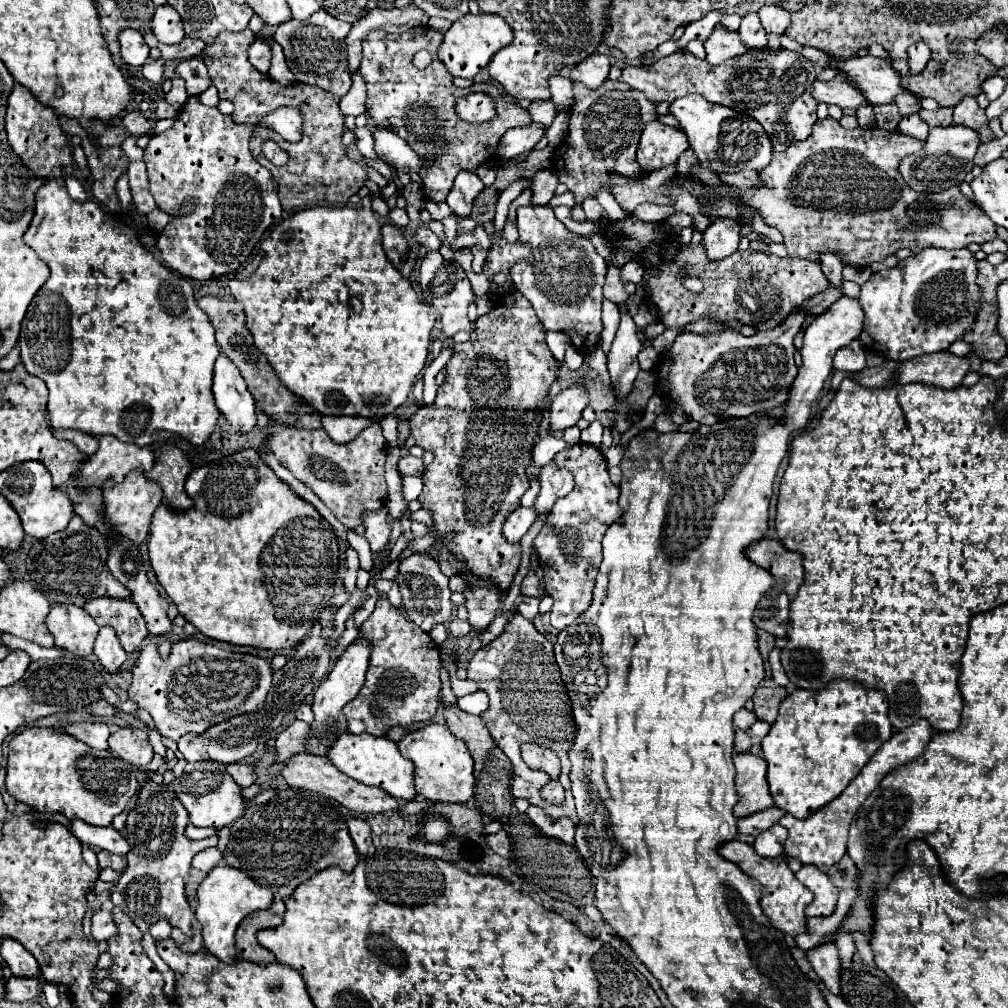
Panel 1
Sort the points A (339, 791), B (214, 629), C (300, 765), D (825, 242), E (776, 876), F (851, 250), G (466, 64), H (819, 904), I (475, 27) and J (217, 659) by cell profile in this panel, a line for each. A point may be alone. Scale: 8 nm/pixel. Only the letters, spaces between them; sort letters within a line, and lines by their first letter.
A C
B
D F
E
G I
H
J

